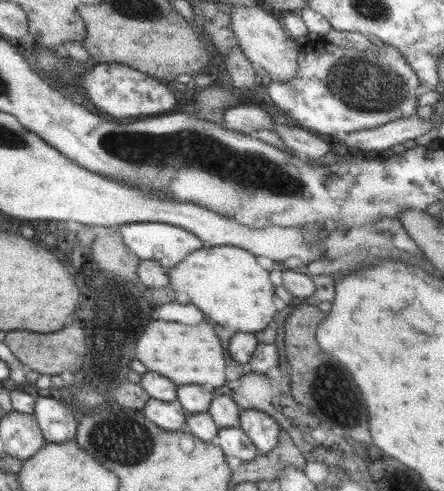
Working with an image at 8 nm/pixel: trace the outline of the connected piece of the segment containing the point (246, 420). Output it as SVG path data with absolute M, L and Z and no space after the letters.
M253 408L241 411L238 427L252 440L256 449L264 454L278 445L279 433L282 430L274 417Z

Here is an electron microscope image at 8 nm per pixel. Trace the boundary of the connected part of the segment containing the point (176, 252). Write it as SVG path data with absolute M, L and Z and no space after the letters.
M132 222L115 229L121 232L126 246L129 246L130 250L133 250L138 255L138 258L141 260L155 260L167 269L176 266L191 252L206 246L206 243L200 240L193 232L184 230L180 226L172 226L172 224L164 224L163 222Z

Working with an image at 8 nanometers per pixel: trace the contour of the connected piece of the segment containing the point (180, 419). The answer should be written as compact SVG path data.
M151 398L143 413L156 426L166 431L182 431L186 425L187 412L178 399L164 402Z

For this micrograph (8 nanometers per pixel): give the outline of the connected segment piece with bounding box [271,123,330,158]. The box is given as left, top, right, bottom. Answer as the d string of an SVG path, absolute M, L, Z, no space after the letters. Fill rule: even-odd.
M276 123L273 124L271 130L278 134L288 148L296 152L304 152L310 158L322 158L330 150L330 144L326 140L322 140L318 134L312 134L308 130Z

